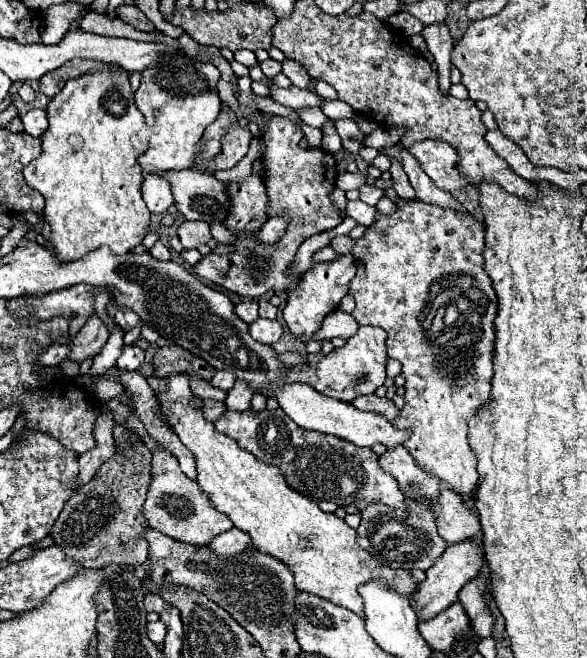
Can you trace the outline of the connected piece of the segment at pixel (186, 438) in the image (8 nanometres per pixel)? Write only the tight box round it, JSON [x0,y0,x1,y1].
[156,374,418,616]

